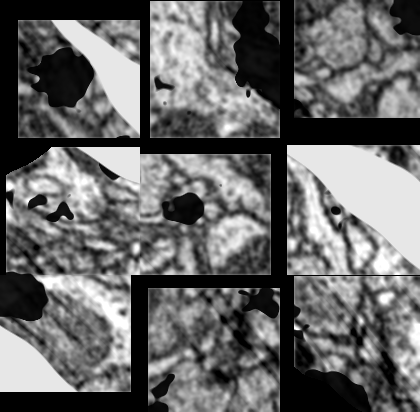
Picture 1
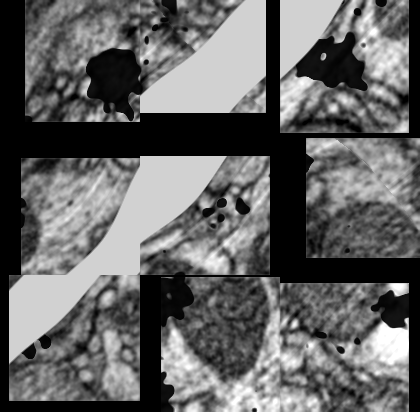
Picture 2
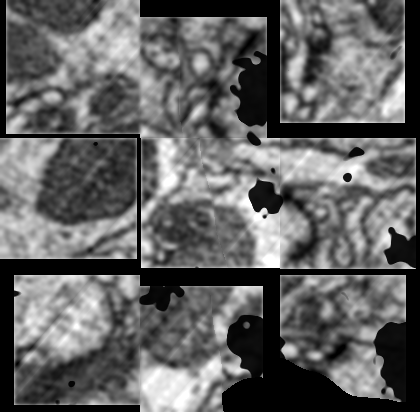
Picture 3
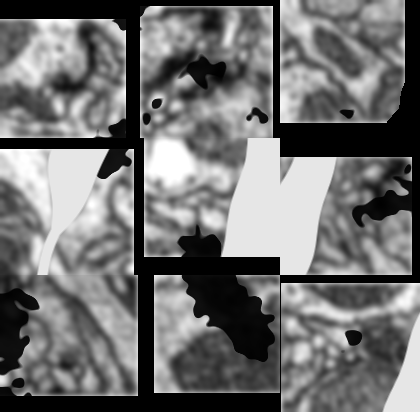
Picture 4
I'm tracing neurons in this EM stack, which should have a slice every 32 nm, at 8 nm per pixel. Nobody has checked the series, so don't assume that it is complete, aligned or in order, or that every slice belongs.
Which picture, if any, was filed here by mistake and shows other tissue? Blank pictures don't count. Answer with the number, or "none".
none

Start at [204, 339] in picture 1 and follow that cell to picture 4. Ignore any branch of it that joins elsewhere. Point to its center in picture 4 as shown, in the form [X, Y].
[90, 381]

